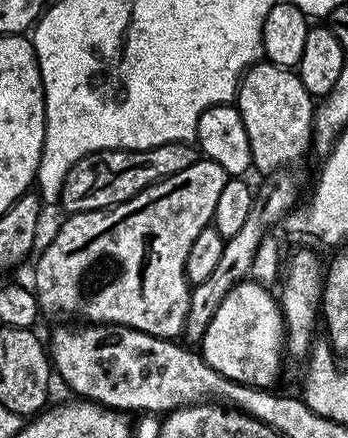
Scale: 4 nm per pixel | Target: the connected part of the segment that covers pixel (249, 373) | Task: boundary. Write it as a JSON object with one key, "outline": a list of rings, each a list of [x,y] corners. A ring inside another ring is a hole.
{"outline":[[[247,279],[239,281],[233,285],[228,291],[228,295],[224,295],[224,299],[220,303],[220,307],[216,307],[216,315],[212,315],[212,323],[208,323],[208,331],[204,331],[200,342],[200,352],[202,358],[208,363],[208,367],[212,367],[216,371],[220,371],[220,375],[224,375],[229,381],[235,381],[241,385],[253,385],[255,389],[268,389],[277,386],[278,376],[282,373],[282,361],[284,362],[284,350],[286,348],[286,325],[282,322],[282,307],[277,296],[270,294],[271,290],[267,286],[262,285],[258,281]]]}

